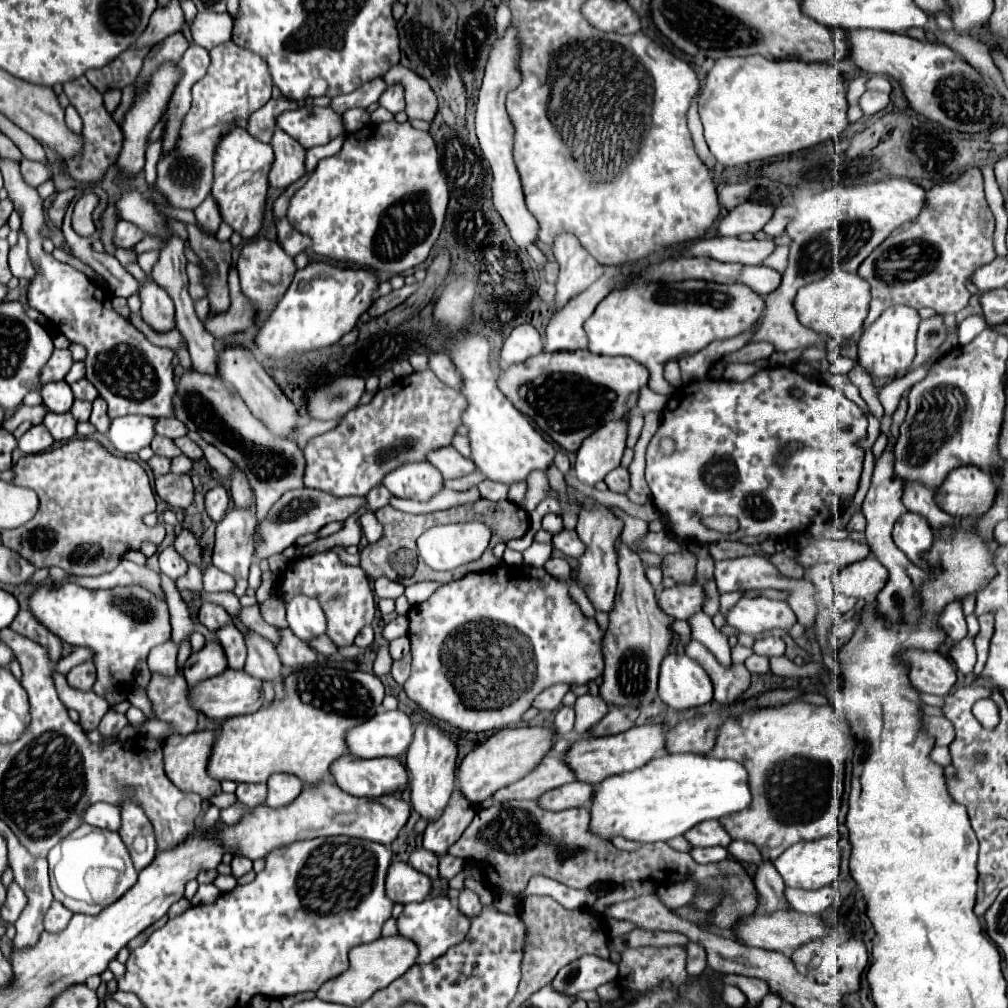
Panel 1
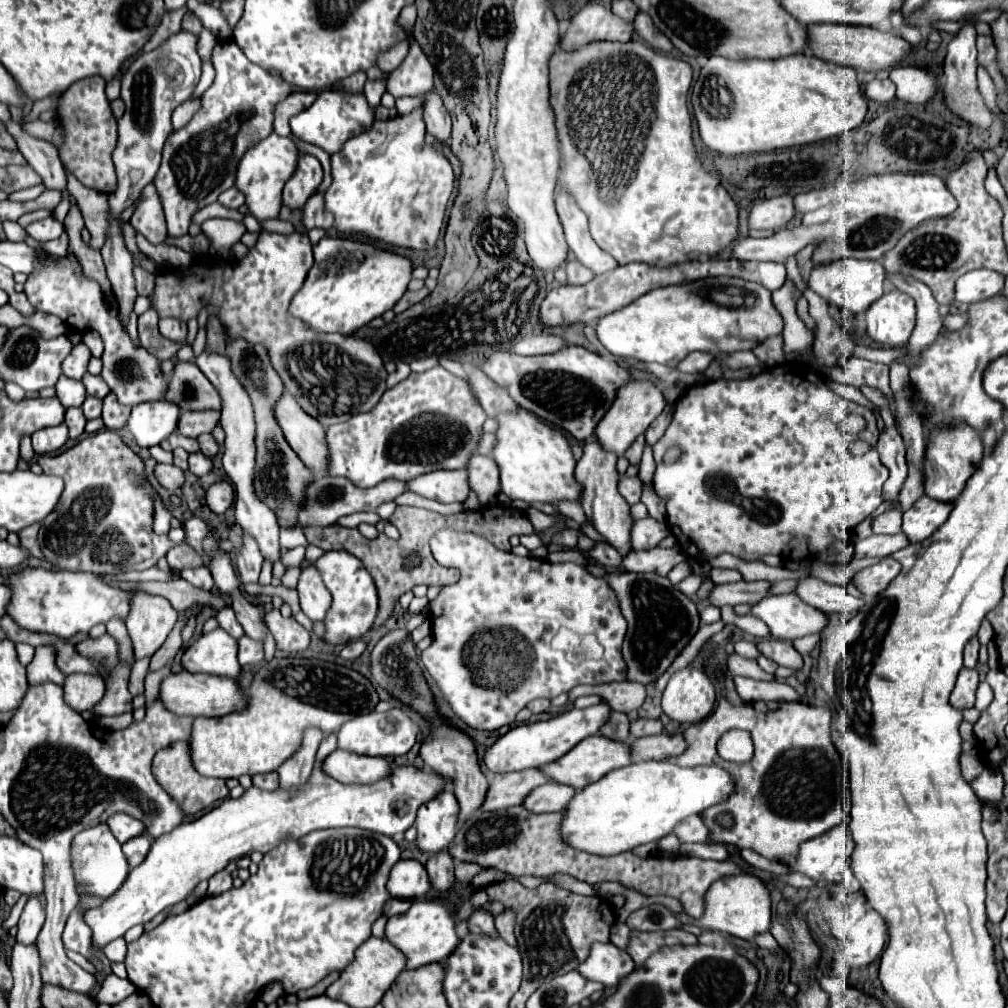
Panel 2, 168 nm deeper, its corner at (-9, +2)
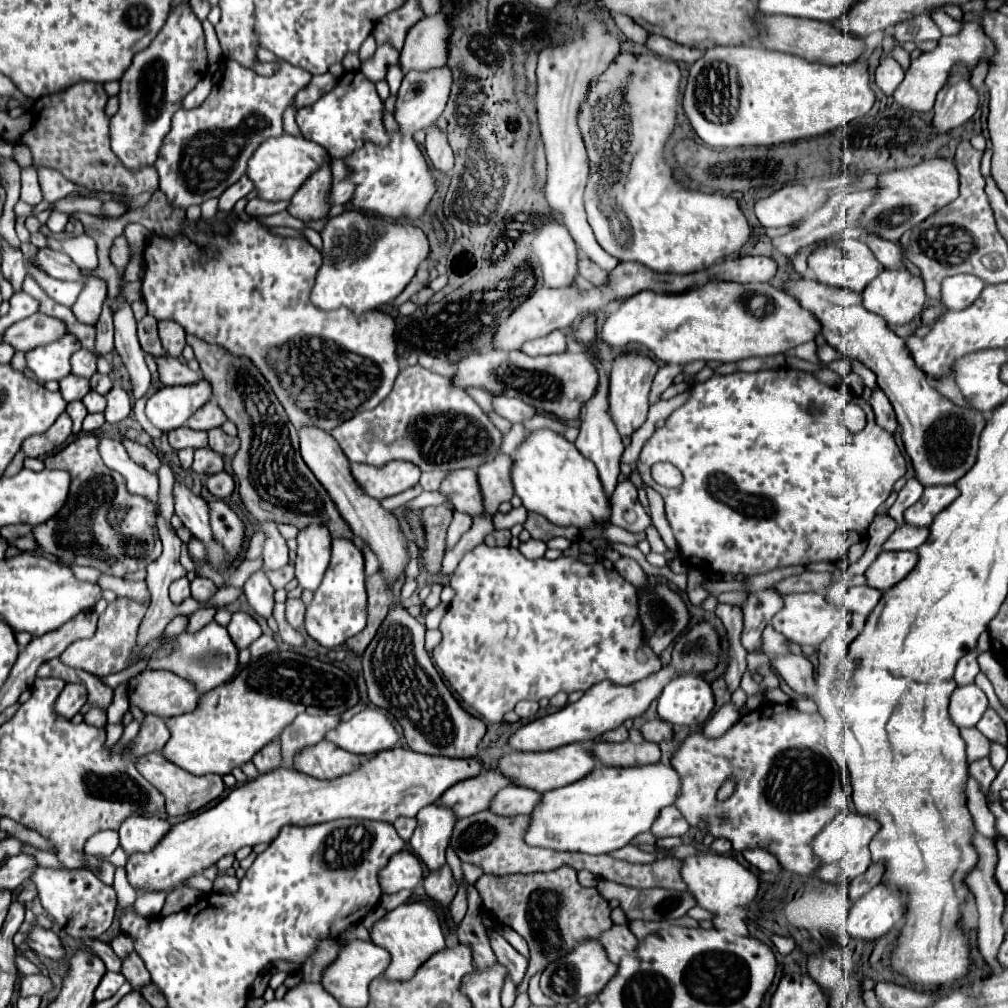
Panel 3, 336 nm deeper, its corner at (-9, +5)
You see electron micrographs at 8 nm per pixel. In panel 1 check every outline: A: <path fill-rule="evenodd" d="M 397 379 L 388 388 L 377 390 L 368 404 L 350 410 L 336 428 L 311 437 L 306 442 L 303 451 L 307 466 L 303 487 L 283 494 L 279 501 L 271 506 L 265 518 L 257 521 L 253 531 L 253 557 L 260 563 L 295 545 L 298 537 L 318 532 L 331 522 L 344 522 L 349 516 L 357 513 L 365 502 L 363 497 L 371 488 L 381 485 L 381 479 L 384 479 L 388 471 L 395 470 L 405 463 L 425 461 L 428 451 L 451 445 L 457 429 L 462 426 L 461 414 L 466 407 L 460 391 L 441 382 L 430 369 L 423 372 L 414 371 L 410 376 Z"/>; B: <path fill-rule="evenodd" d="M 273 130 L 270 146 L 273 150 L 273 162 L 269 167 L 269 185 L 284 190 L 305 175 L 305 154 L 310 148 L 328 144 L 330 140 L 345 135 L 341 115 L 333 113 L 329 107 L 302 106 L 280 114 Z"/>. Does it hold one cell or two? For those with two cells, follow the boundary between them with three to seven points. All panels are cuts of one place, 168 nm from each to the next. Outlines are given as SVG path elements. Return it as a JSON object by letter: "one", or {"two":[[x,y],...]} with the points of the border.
{"A":{"two":[[303,487],[319,489],[334,497],[362,497]]},"B":{"two":[[276,127],[283,129],[293,137],[305,151]]}}

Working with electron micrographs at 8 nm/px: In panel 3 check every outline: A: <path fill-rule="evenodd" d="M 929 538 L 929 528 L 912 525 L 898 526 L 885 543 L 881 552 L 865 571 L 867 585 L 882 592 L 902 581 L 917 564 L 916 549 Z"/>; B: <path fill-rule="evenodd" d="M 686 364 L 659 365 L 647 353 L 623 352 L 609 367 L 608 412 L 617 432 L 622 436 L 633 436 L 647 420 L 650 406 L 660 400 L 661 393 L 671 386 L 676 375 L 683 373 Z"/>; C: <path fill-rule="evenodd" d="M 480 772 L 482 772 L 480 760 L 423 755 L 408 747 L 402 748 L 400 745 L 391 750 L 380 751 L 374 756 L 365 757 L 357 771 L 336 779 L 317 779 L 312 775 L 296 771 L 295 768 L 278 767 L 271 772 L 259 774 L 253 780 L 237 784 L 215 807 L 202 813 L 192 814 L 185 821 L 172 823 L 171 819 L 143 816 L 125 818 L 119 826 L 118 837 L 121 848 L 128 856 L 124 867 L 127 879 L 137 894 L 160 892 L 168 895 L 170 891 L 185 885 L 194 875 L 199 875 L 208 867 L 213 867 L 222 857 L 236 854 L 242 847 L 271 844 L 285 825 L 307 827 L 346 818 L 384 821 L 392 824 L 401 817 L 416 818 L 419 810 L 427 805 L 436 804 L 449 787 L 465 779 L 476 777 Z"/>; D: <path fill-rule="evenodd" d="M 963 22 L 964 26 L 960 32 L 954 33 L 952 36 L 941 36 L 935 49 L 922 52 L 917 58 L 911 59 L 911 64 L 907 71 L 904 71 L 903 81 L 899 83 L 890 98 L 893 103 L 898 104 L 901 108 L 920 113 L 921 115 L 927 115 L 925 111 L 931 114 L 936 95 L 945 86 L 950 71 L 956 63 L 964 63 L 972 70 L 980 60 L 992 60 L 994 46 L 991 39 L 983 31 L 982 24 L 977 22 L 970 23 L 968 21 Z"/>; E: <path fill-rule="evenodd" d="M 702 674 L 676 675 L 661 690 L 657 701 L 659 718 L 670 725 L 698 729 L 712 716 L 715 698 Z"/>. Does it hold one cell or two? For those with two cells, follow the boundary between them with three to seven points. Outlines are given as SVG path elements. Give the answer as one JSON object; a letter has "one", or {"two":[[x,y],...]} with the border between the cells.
{"A":{"two":[[881,551],[898,550],[915,551]]},"B":{"two":[[660,365],[654,374],[650,387],[649,402],[651,404]]},"C":{"two":[[172,823],[168,831],[152,849],[147,852],[135,851],[128,856]]},"D":"one","E":"one"}

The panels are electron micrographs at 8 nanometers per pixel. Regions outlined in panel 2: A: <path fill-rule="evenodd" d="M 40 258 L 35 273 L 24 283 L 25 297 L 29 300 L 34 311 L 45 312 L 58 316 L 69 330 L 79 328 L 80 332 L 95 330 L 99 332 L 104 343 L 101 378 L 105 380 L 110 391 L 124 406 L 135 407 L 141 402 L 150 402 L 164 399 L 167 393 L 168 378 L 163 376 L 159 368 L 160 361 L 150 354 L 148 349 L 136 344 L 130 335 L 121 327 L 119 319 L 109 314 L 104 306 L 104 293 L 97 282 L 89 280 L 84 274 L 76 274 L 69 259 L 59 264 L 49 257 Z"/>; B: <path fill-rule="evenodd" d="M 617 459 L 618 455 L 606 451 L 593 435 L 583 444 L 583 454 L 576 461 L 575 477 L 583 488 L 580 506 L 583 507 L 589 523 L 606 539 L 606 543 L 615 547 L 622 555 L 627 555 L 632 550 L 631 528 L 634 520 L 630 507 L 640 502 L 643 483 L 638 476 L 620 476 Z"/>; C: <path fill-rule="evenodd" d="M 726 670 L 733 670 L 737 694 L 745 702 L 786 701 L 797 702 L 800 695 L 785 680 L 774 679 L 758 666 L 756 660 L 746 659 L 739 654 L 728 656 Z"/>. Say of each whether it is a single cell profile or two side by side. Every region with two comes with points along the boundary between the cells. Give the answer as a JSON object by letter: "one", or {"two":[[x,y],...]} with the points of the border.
{"A":"one","B":{"two":[[622,476],[618,481],[617,491],[629,507]]},"C":{"two":[[736,675],[741,674],[766,681],[774,679]]}}

